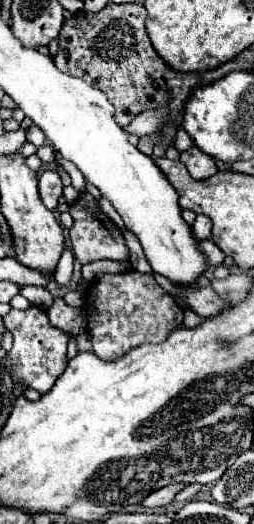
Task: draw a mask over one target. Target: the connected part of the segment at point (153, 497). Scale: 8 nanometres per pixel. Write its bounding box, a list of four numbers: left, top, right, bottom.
[143,484,185,508]

